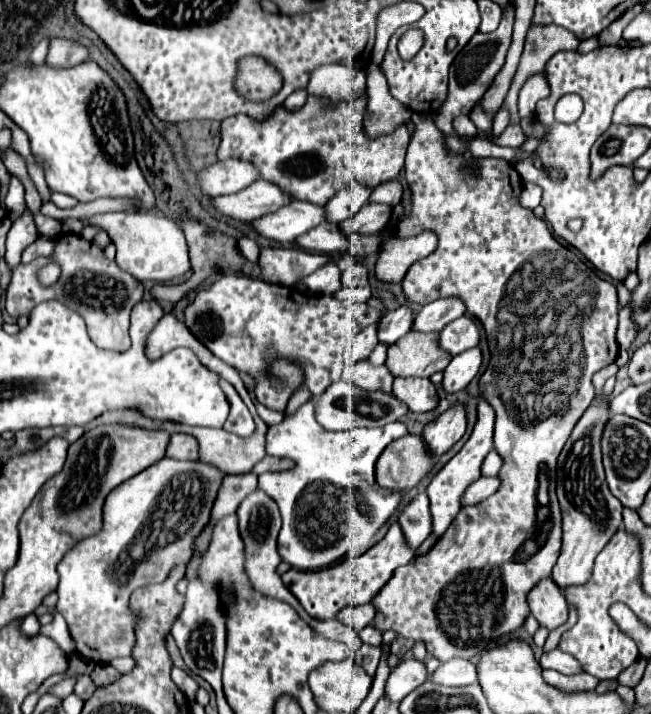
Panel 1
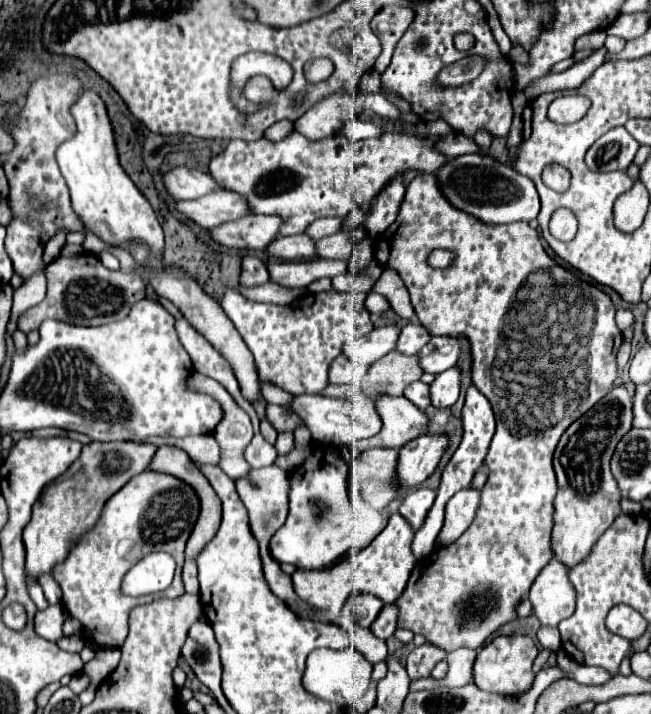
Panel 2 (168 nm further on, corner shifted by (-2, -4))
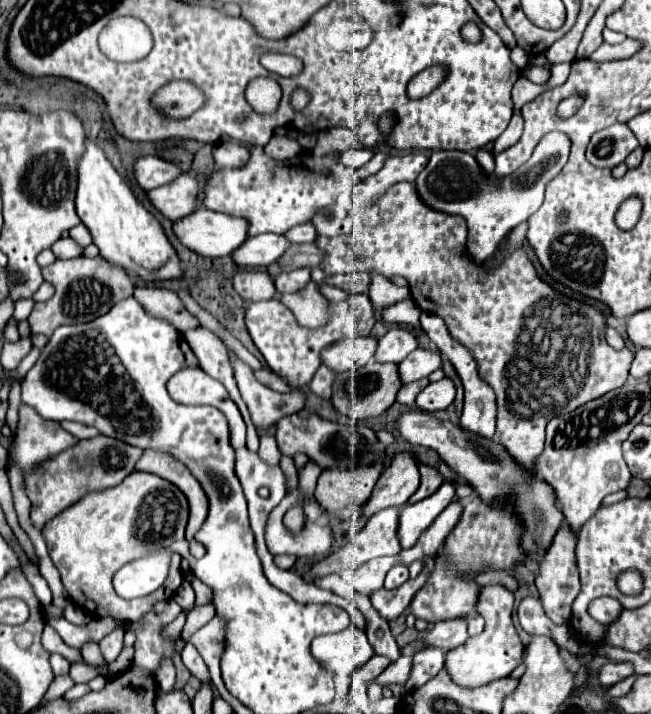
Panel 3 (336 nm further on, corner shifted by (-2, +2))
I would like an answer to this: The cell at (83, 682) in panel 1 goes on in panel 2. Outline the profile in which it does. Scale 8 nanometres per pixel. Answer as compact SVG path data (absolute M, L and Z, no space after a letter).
M99 648L95 658L83 666L83 672L91 678L91 686L97 688L119 664L121 652L119 650L109 650L109 648Z

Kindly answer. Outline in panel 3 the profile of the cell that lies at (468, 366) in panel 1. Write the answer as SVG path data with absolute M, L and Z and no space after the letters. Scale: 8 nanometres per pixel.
M443 378L439 382L431 382L423 392L419 392L415 406L421 412L439 412L445 410L455 398L455 386L449 378Z

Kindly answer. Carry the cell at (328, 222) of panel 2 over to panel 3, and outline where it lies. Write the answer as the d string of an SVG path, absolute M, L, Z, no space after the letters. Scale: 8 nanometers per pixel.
M311 222L295 226L287 232L287 240L291 240L291 244L307 244L307 242L313 242L315 236L317 236L317 232Z

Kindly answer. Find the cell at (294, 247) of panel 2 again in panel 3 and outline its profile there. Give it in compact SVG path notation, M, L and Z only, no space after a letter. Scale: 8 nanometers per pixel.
M259 234L247 238L235 252L231 252L231 260L237 268L259 268L269 266L279 260L279 256L289 248L289 242L281 234Z

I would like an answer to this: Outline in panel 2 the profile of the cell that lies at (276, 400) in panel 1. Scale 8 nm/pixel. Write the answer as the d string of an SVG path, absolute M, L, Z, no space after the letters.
M267 404L267 420L277 428L277 432L295 430L301 424L301 418L293 410L277 404Z

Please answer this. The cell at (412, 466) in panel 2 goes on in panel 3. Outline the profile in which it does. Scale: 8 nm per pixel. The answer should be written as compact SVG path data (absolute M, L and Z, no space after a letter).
M411 452L395 454L389 466L381 472L365 508L361 508L359 516L371 518L375 512L391 506L403 506L409 496L419 488L419 468L417 456Z

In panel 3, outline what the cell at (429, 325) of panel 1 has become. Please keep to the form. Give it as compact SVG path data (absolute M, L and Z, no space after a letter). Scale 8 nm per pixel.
M391 328L383 338L379 338L373 360L381 364L399 364L417 348L417 338L407 328Z

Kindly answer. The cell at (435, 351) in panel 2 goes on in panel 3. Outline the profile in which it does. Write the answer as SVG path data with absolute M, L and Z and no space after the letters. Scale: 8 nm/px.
M417 348L415 352L411 352L411 356L407 356L397 366L401 384L415 382L419 378L427 378L437 368L441 368L441 356L439 356L439 352L421 350L421 348Z

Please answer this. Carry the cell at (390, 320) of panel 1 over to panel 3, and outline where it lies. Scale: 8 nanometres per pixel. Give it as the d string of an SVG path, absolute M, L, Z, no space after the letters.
M371 336L357 338L357 340L339 340L323 350L321 364L331 368L333 372L347 372L359 370L367 364L377 348L377 340Z

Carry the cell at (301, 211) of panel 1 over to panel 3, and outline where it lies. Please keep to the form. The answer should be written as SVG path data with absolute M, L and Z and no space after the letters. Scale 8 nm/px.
M199 208L199 212L191 212L191 216L173 222L173 234L185 248L193 250L195 254L205 258L221 258L231 254L247 240L247 222L243 218L231 218L227 214L213 212L209 208Z

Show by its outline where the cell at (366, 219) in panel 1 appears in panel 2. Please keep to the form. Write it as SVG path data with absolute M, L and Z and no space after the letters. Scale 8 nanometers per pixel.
M359 226L355 230L339 230L337 234L317 240L317 256L329 260L349 260L355 244L365 240L365 236L367 236L365 226Z

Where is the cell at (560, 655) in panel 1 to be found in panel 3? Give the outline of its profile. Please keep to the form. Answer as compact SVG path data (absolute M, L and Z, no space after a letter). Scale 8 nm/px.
M619 662L619 664L605 664L599 672L599 682L603 686L613 686L617 682L621 682L623 678L635 674L633 666L629 662Z

